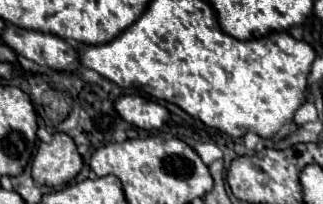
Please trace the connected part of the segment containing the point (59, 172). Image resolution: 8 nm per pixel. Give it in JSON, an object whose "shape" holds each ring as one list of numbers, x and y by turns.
{"shape":[[56,133,52,143,40,143,32,161,32,177,38,185,68,185,82,169,82,157,76,143,66,133]]}

